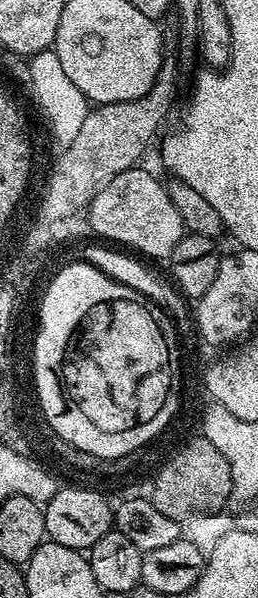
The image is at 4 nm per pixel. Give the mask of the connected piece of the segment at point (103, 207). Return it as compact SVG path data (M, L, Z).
M141 166L128 168L123 174L111 178L111 182L95 194L87 209L87 220L89 224L93 223L102 241L124 246L145 258L172 257L177 243L187 235L183 218L179 218L179 210L175 210L175 202L169 197L168 187L160 184L151 173L144 172Z

